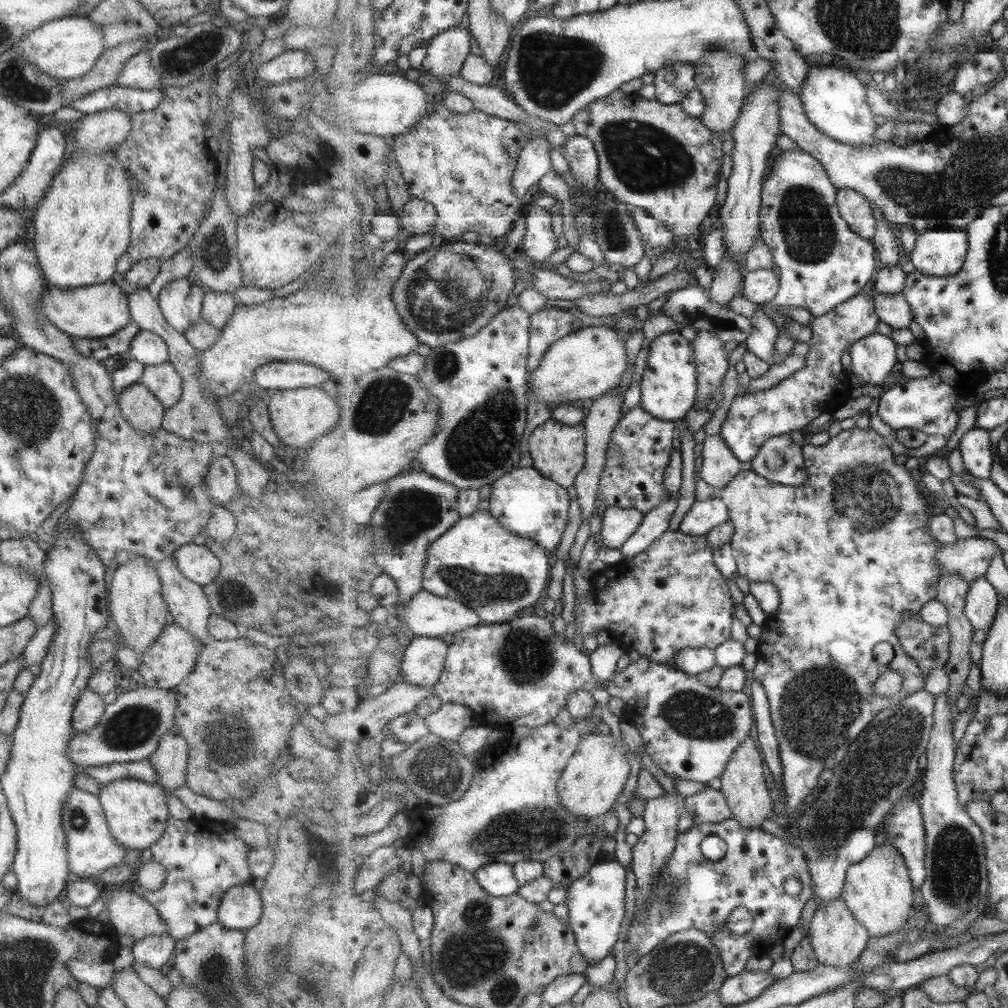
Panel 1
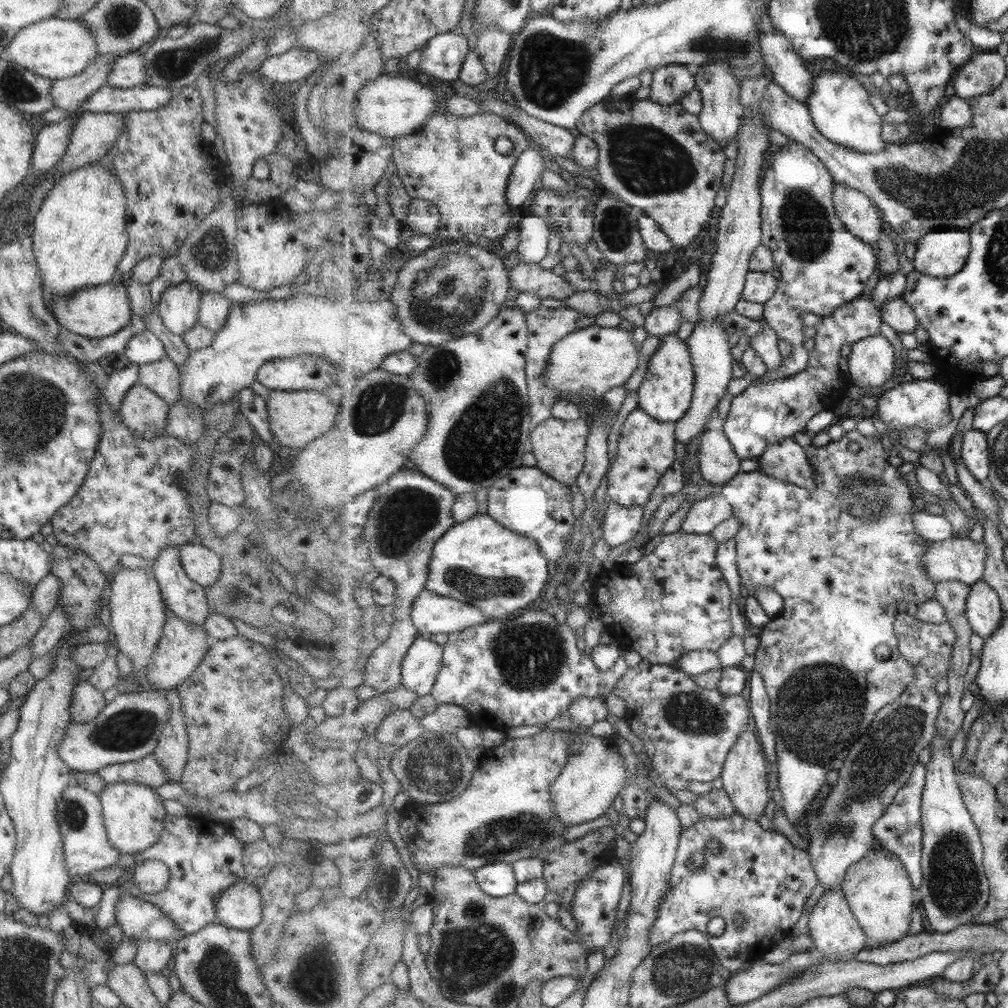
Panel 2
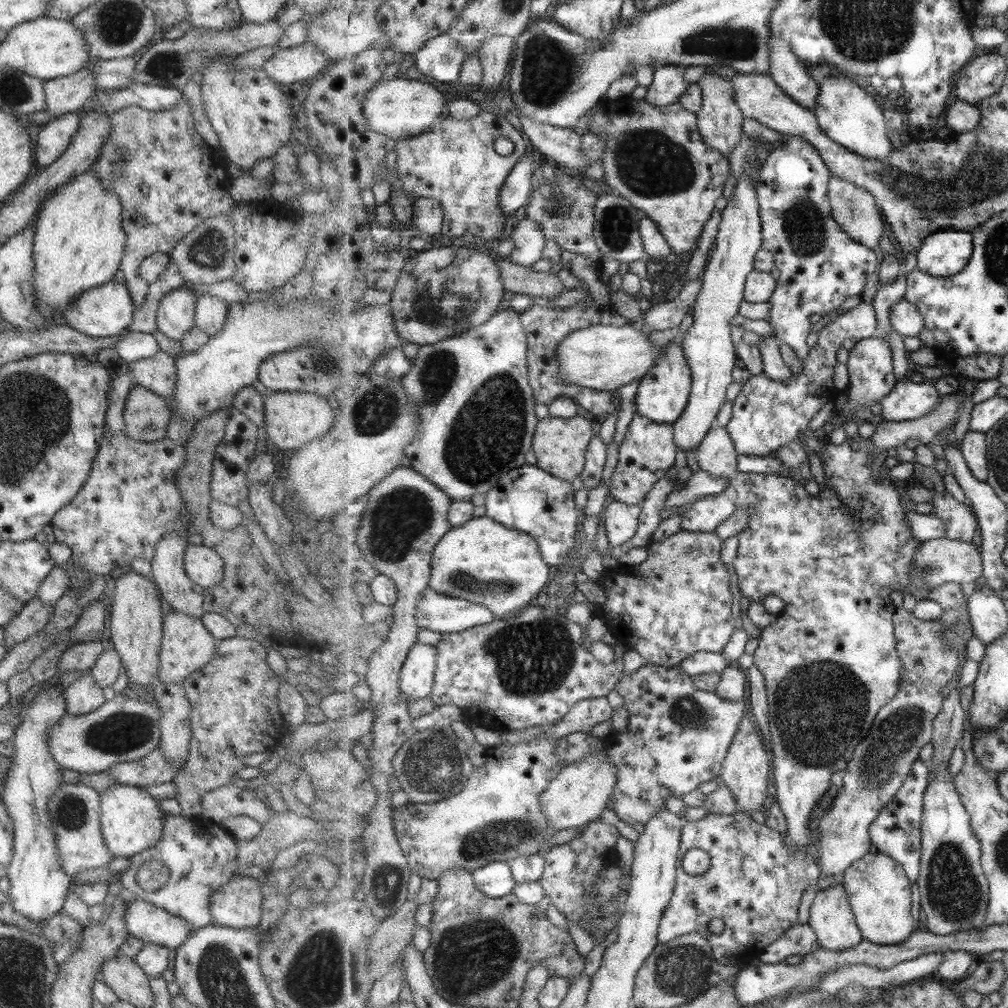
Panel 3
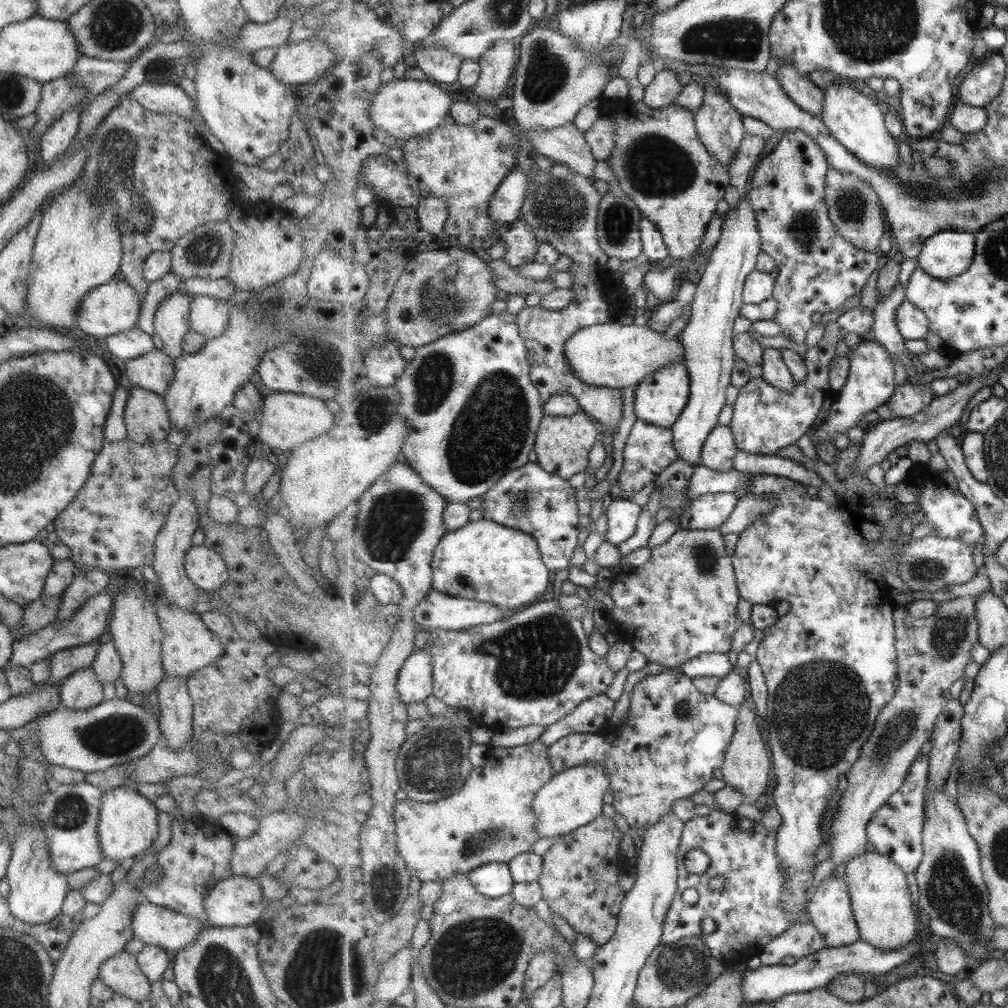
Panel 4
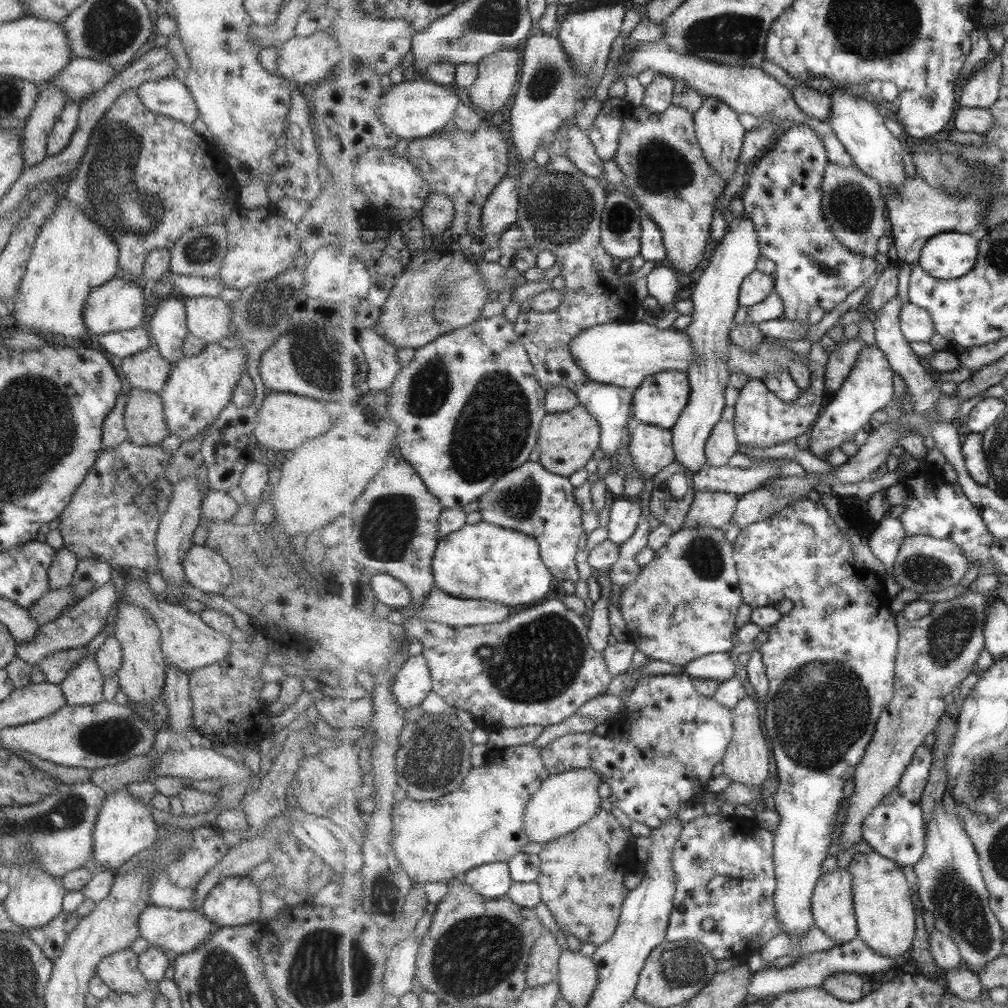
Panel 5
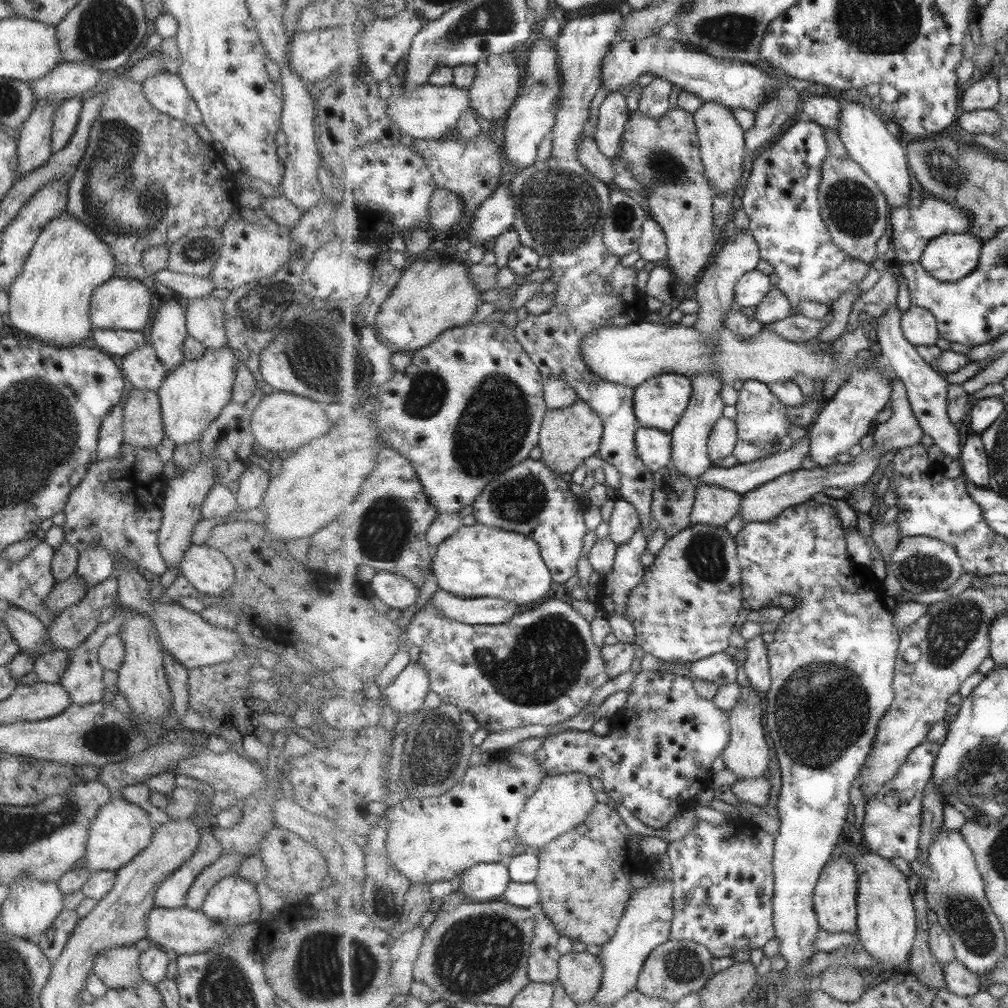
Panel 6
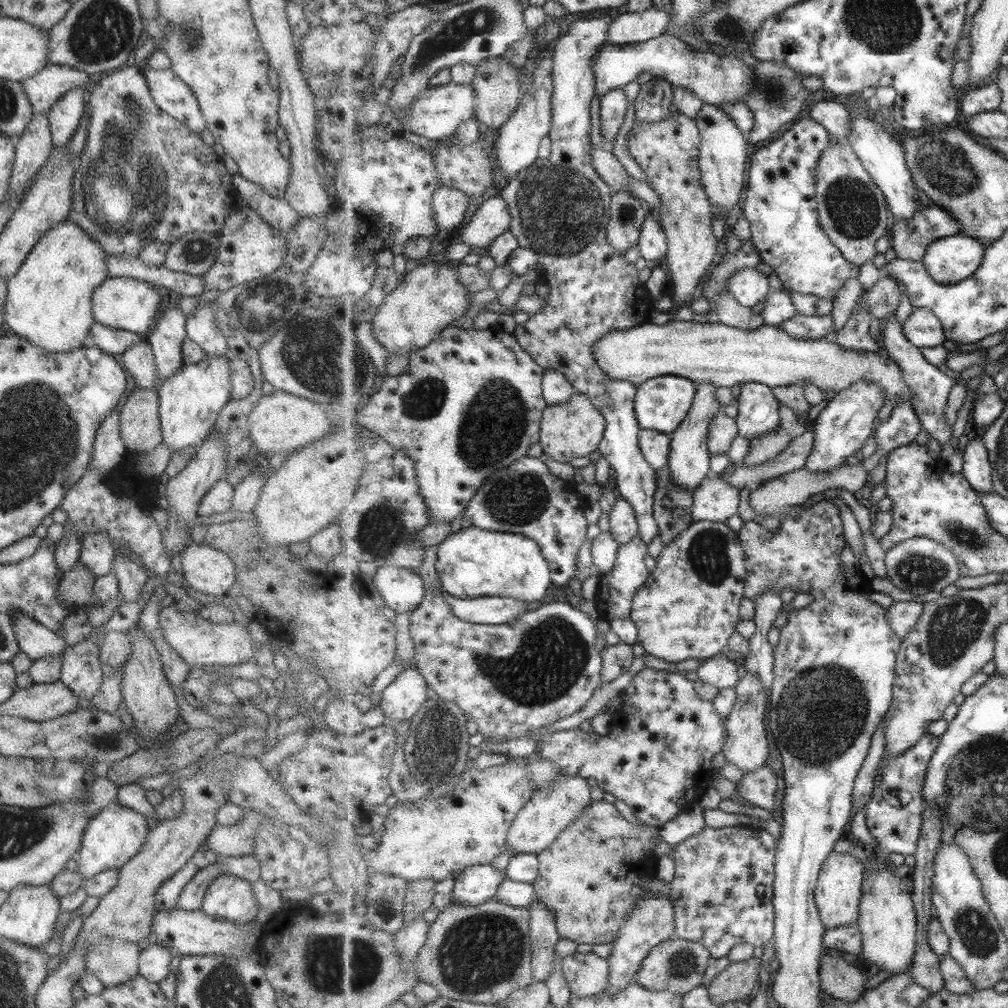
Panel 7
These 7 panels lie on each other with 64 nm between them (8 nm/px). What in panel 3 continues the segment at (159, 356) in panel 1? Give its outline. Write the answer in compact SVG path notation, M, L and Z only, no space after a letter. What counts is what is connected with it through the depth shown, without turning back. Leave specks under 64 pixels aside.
M123 331L113 349L128 364L153 358L160 351L158 342L151 333L137 331Z

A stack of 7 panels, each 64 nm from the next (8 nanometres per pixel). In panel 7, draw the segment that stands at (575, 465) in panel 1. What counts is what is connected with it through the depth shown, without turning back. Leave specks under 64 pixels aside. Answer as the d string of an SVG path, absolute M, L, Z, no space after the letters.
M576 392L565 404L549 405L542 420L540 446L545 454L557 462L568 464L573 458L591 457L597 454L606 433L606 418L592 400Z

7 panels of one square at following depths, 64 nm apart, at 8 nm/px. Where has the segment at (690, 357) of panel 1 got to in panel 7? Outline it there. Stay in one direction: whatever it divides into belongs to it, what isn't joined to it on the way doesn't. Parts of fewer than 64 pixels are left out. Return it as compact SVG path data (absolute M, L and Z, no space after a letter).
M679 375L651 378L638 385L635 408L642 428L658 430L667 435L674 433L692 409L697 389L697 384L690 378Z

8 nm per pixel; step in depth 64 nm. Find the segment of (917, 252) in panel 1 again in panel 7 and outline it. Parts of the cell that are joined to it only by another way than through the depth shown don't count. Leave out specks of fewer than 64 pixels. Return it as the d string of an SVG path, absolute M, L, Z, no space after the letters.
M959 233L929 245L923 262L936 281L943 285L957 284L976 273L985 249L979 239Z

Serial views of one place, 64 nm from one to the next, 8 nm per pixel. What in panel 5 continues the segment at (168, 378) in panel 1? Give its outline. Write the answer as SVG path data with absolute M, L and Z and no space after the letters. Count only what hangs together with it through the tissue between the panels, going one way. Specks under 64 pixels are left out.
M150 344L145 350L133 354L133 356L121 359L121 362L121 372L123 372L123 376L125 376L130 387L158 394L163 390L172 365L159 354L153 344Z

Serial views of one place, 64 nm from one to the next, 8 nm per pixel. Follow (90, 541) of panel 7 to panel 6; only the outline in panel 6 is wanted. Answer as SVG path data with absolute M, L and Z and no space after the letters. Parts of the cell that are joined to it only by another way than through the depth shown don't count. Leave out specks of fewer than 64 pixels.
M91 543L89 549L78 554L74 574L83 581L85 589L91 589L111 576L115 564L107 551L97 547L95 543Z

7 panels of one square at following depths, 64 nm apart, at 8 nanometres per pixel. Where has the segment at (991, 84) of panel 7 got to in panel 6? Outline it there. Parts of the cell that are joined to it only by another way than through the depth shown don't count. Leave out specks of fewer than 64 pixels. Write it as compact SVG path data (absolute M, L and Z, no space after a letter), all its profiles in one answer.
M996 67L984 74L978 82L973 83L963 93L961 107L965 112L993 110L999 106L1000 82L995 70Z

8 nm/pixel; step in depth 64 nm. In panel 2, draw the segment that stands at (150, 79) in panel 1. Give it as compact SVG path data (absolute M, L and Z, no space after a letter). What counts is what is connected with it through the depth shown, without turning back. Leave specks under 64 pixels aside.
M138 51L115 58L107 73L107 85L116 88L133 88L145 85L143 56Z

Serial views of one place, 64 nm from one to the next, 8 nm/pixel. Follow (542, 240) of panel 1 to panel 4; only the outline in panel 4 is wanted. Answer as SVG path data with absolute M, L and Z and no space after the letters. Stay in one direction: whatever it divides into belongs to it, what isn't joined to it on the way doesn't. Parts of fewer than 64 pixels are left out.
M517 219L510 227L504 229L500 238L507 248L504 259L508 265L518 268L535 262L540 242L526 220Z

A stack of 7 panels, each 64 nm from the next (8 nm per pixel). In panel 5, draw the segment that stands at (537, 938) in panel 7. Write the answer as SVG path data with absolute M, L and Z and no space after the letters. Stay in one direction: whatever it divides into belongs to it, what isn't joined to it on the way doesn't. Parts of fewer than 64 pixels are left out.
M546 929L532 950L526 979L528 988L545 986L557 980L563 948L559 947L555 935Z

